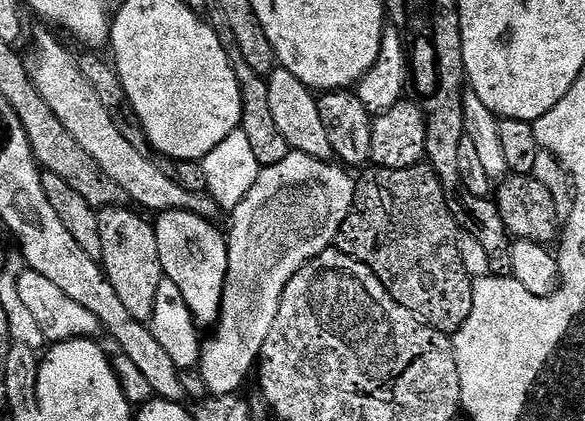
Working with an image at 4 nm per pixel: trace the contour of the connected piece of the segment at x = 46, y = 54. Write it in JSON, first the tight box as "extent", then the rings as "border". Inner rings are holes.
{"extent":[29,31,220,221],"border":[[[39,31],[35,35],[35,52],[31,59],[29,55],[29,70],[37,93],[41,93],[45,105],[53,109],[53,117],[57,117],[61,125],[65,125],[65,130],[71,134],[73,141],[77,141],[77,145],[81,145],[81,149],[85,149],[85,153],[89,153],[89,157],[97,161],[99,168],[113,177],[117,185],[121,185],[124,196],[128,200],[132,199],[136,204],[131,203],[136,208],[144,212],[155,211],[154,213],[188,211],[212,221],[220,218],[219,207],[210,195],[202,191],[181,189],[181,185],[169,181],[169,177],[161,173],[158,162],[150,154],[133,149],[133,145],[129,145],[129,141],[121,137],[117,125],[113,125],[113,117],[109,117],[105,105],[101,105],[101,100],[97,98],[93,85],[85,81],[78,58],[74,54],[71,56],[47,31]]]}

